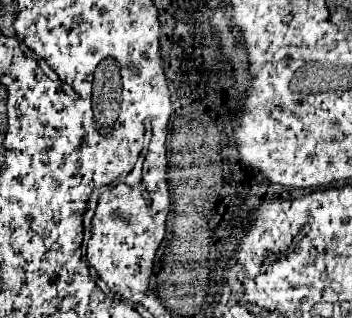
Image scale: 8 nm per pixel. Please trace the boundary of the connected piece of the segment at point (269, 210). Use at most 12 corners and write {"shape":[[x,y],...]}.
{"shape":[[309,196],[273,200],[237,252],[240,280],[255,278],[263,250],[281,252],[307,220]]}

